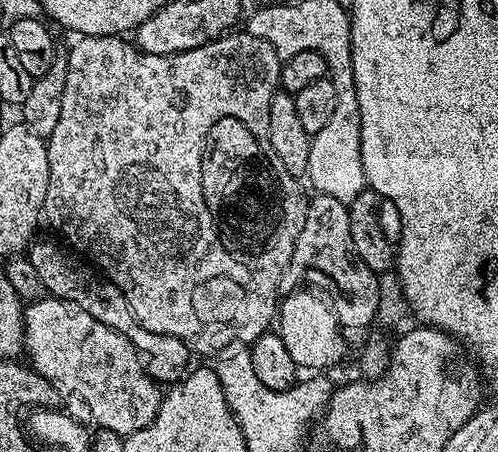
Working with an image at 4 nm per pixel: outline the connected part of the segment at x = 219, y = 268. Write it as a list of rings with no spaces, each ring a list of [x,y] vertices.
[[[230,31],[230,32],[228,32],[228,33],[226,33],[226,34],[224,34],[224,35],[222,35],[222,36],[219,36],[219,37],[217,37],[217,38],[216,38],[216,39],[215,39],[215,40],[214,40],[214,41],[208,41],[208,42],[207,42],[207,43],[203,43],[203,47],[195,47],[195,48],[194,48],[194,49],[192,49],[192,50],[191,50],[191,51],[179,51],[179,52],[178,52],[178,53],[172,53],[172,54],[171,54],[171,55],[151,55],[151,54],[150,54],[150,53],[145,53],[145,52],[143,52],[143,50],[142,50],[142,49],[139,49],[139,48],[137,48],[137,46],[136,46],[136,44],[133,44],[133,43],[130,43],[130,42],[129,42],[129,45],[128,45],[128,43],[127,43],[127,42],[125,42],[125,40],[126,40],[126,38],[125,38],[125,37],[124,37],[124,36],[121,36],[121,35],[118,35],[118,36],[115,36],[115,37],[82,37],[82,36],[78,36],[78,37],[77,37],[77,38],[76,38],[76,40],[74,40],[74,41],[77,41],[77,42],[75,42],[75,43],[74,43],[74,45],[73,45],[73,50],[71,50],[71,51],[69,51],[69,50],[68,50],[68,53],[67,53],[67,56],[68,56],[68,59],[69,59],[69,66],[68,66],[68,67],[67,67],[67,87],[63,87],[63,108],[61,108],[61,110],[60,110],[60,111],[59,111],[59,123],[55,123],[55,131],[51,131],[51,135],[50,135],[50,136],[49,136],[49,138],[47,138],[47,144],[48,144],[48,146],[49,146],[49,150],[48,150],[48,151],[47,151],[47,163],[48,163],[48,164],[49,164],[49,178],[48,178],[48,179],[47,179],[47,195],[46,195],[46,196],[45,196],[45,207],[44,207],[44,210],[43,210],[43,217],[44,217],[44,220],[45,220],[45,221],[46,221],[46,222],[47,222],[47,221],[48,221],[48,220],[49,220],[49,225],[50,225],[50,227],[51,227],[51,228],[53,228],[53,229],[54,229],[54,231],[55,231],[55,232],[57,232],[57,233],[58,233],[58,235],[59,235],[59,236],[61,236],[61,237],[62,237],[62,239],[61,239],[61,238],[60,238],[60,240],[61,240],[61,241],[62,241],[62,242],[64,242],[64,244],[65,244],[65,245],[66,245],[66,246],[68,246],[68,248],[69,248],[69,249],[70,249],[70,250],[73,250],[73,251],[76,251],[76,252],[77,252],[77,253],[78,253],[78,254],[81,254],[81,253],[86,253],[86,255],[85,255],[85,254],[81,254],[81,255],[84,255],[84,256],[85,256],[85,257],[86,257],[86,258],[88,258],[88,260],[89,260],[89,261],[90,261],[90,262],[92,262],[92,264],[93,264],[93,265],[94,265],[94,266],[96,266],[96,268],[97,268],[97,269],[98,269],[98,270],[100,270],[100,272],[102,272],[102,273],[104,273],[104,274],[105,274],[105,276],[106,276],[106,277],[108,277],[108,279],[109,279],[109,281],[110,281],[110,282],[111,282],[111,283],[115,283],[115,287],[119,287],[119,291],[123,291],[123,295],[124,295],[124,296],[125,296],[125,298],[126,298],[126,299],[127,299],[127,303],[128,303],[128,304],[129,304],[129,306],[130,306],[130,307],[131,307],[131,311],[132,311],[132,312],[133,312],[133,314],[134,314],[134,315],[135,315],[135,319],[136,319],[136,320],[137,320],[137,321],[138,321],[138,323],[139,323],[139,324],[140,324],[140,325],[142,325],[142,326],[143,326],[143,327],[147,327],[147,331],[155,331],[155,332],[156,332],[156,333],[162,333],[162,334],[163,334],[163,335],[175,335],[175,339],[183,339],[183,340],[184,340],[184,341],[185,341],[185,343],[186,343],[186,345],[188,345],[188,346],[189,346],[189,348],[190,348],[190,350],[192,350],[192,352],[193,352],[193,353],[194,353],[194,354],[197,354],[197,353],[217,353],[217,352],[218,352],[218,353],[217,353],[217,354],[220,354],[220,353],[221,353],[221,352],[222,352],[222,351],[225,351],[225,350],[221,350],[221,351],[220,351],[220,349],[225,349],[225,348],[227,348],[227,347],[228,347],[228,345],[229,345],[229,344],[231,344],[231,343],[232,343],[232,341],[245,341],[245,342],[244,342],[244,343],[252,343],[252,342],[253,342],[253,340],[255,340],[255,338],[257,338],[257,337],[262,337],[262,336],[263,336],[263,335],[264,335],[264,333],[266,333],[266,332],[267,332],[267,330],[268,330],[268,329],[269,329],[269,328],[270,328],[270,326],[272,326],[272,325],[273,325],[273,324],[274,324],[274,321],[275,321],[275,318],[276,318],[276,317],[277,317],[277,316],[278,316],[278,308],[279,308],[279,301],[278,301],[278,300],[276,300],[276,299],[275,299],[275,298],[274,298],[274,297],[273,297],[273,285],[269,285],[269,281],[265,281],[265,271],[262,271],[262,270],[261,270],[261,269],[260,269],[260,268],[258,268],[258,269],[252,269],[252,267],[251,267],[251,266],[249,266],[249,265],[244,265],[244,263],[243,263],[243,262],[241,262],[241,261],[244,261],[244,260],[241,260],[241,259],[238,259],[238,258],[237,258],[237,257],[236,257],[236,256],[234,256],[234,254],[232,254],[232,253],[230,253],[230,252],[229,252],[229,250],[228,250],[228,249],[226,249],[226,248],[225,248],[225,245],[224,245],[224,243],[222,243],[222,241],[221,241],[221,237],[220,237],[220,235],[219,235],[219,234],[217,234],[217,225],[216,225],[216,223],[214,223],[214,221],[213,221],[213,216],[212,216],[212,215],[211,215],[211,211],[210,211],[210,210],[209,210],[209,208],[208,208],[208,207],[207,207],[207,203],[206,203],[206,202],[205,202],[205,200],[204,200],[204,199],[203,199],[203,179],[202,179],[202,178],[201,178],[201,168],[202,168],[202,167],[203,167],[203,151],[204,151],[204,150],[205,150],[205,140],[206,140],[206,139],[207,139],[207,135],[208,135],[208,134],[209,134],[209,132],[210,132],[210,131],[211,131],[211,127],[215,127],[215,123],[216,123],[216,122],[217,122],[217,121],[218,121],[218,120],[219,120],[219,118],[221,118],[221,117],[234,117],[234,118],[235,118],[235,119],[239,119],[239,120],[240,120],[240,121],[242,121],[242,123],[243,123],[243,124],[244,124],[244,125],[245,125],[245,126],[246,126],[246,127],[247,127],[247,131],[251,131],[251,135],[255,135],[255,139],[256,139],[256,140],[257,140],[257,141],[259,141],[259,142],[260,142],[260,143],[261,143],[261,149],[262,149],[262,150],[263,150],[263,152],[264,152],[264,153],[266,153],[266,154],[267,154],[267,155],[269,155],[269,154],[271,154],[271,139],[270,139],[270,138],[269,138],[269,136],[268,136],[268,135],[267,135],[267,131],[268,131],[268,129],[269,129],[269,124],[270,124],[270,120],[271,120],[271,99],[272,99],[272,98],[273,98],[273,96],[275,96],[275,94],[276,94],[276,93],[278,93],[278,91],[279,91],[279,86],[280,86],[280,84],[281,84],[281,63],[282,63],[282,60],[283,60],[283,59],[282,59],[282,57],[280,57],[280,56],[279,56],[279,55],[278,55],[278,54],[277,54],[277,52],[276,52],[276,51],[275,51],[275,47],[271,47],[271,43],[267,43],[267,39],[259,39],[259,38],[258,38],[258,37],[256,37],[256,36],[255,36],[255,35],[251,35],[251,34],[250,34],[250,33],[249,33],[249,32],[248,32],[248,31],[241,31],[241,33],[237,33],[237,32],[238,32],[238,31]]]

